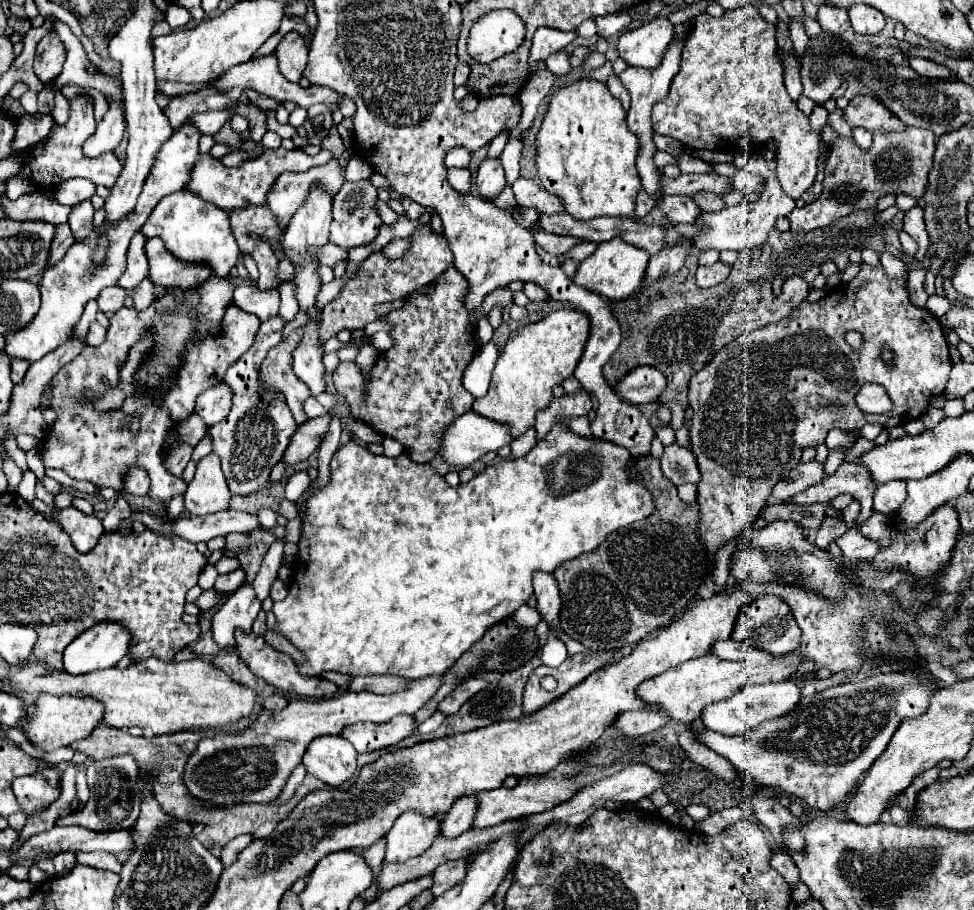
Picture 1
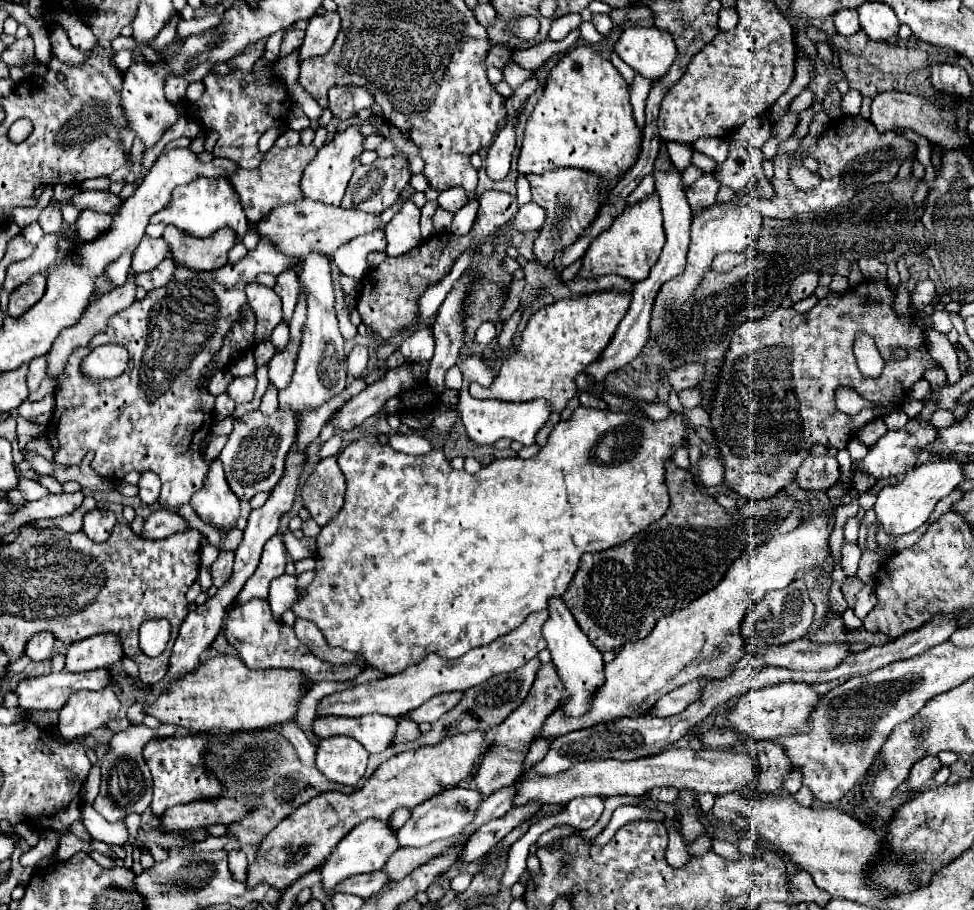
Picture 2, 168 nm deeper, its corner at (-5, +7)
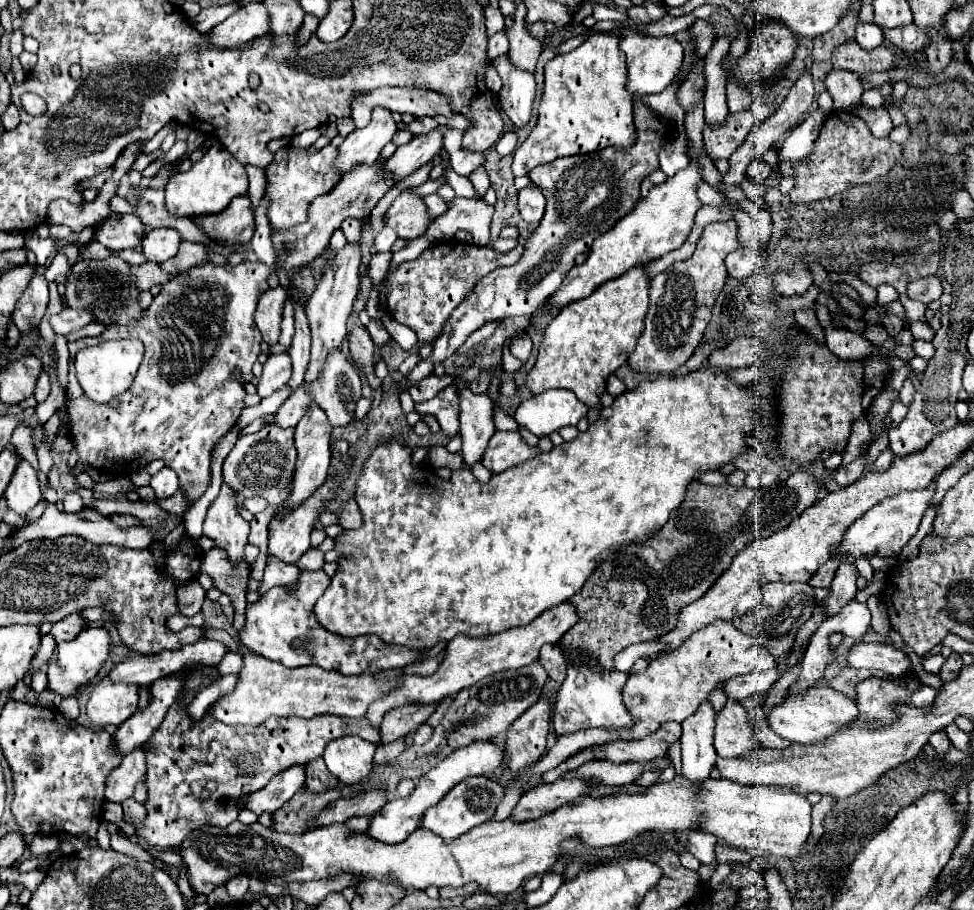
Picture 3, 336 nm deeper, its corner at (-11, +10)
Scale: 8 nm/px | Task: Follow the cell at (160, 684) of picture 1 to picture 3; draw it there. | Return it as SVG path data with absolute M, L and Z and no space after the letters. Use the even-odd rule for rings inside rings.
M248 653L242 657L244 665L236 675L236 687L232 693L222 695L216 703L206 709L206 715L224 725L260 725L268 717L316 717L316 715L338 715L338 717L364 717L372 701L394 687L402 673L390 681L376 681L372 673L362 675L342 675L338 671L326 671L318 665L288 669L274 661L264 661Z

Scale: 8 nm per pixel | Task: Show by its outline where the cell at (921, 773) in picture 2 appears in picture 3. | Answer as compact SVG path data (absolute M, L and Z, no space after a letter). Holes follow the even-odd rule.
M944 731L934 733L934 735L930 737L930 745L934 747L936 755L942 755L942 757L944 757L944 755L948 753L948 749L950 749L950 741L948 741L948 737L946 737Z

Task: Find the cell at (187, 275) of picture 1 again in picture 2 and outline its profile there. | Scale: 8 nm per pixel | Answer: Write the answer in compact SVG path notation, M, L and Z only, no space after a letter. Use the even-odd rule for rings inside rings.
M166 228L162 236L172 250L172 258L176 264L194 268L194 270L216 270L228 262L228 250L238 242L234 232L222 228L222 232L214 232L210 240L194 240L194 236L186 236L186 232L178 232L178 228Z

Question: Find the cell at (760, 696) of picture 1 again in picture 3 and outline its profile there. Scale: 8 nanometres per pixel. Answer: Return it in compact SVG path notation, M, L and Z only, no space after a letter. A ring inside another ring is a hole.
M822 685L822 687L810 687L802 695L788 693L782 703L778 703L770 709L768 725L776 735L780 735L792 743L816 743L816 741L822 741L824 737L830 737L840 727L848 725L856 717L856 713L858 713L858 709L852 699L830 689L828 685Z

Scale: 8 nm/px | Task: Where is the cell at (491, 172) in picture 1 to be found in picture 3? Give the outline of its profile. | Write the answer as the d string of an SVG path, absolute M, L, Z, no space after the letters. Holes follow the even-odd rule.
M506 55L496 57L492 61L496 71L502 77L502 91L500 91L500 101L504 113L510 117L516 129L522 129L530 121L530 111L532 111L532 101L536 97L536 81L532 73L516 69Z

